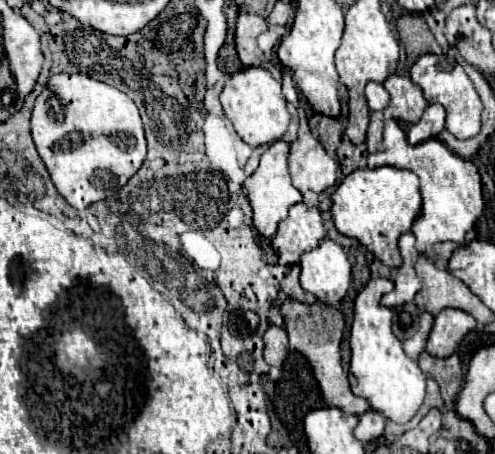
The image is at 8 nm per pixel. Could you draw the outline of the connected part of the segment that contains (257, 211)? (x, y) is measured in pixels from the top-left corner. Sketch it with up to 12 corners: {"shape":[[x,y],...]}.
{"shape":[[270,143],[244,181],[254,227],[274,237],[302,201],[290,143]]}

